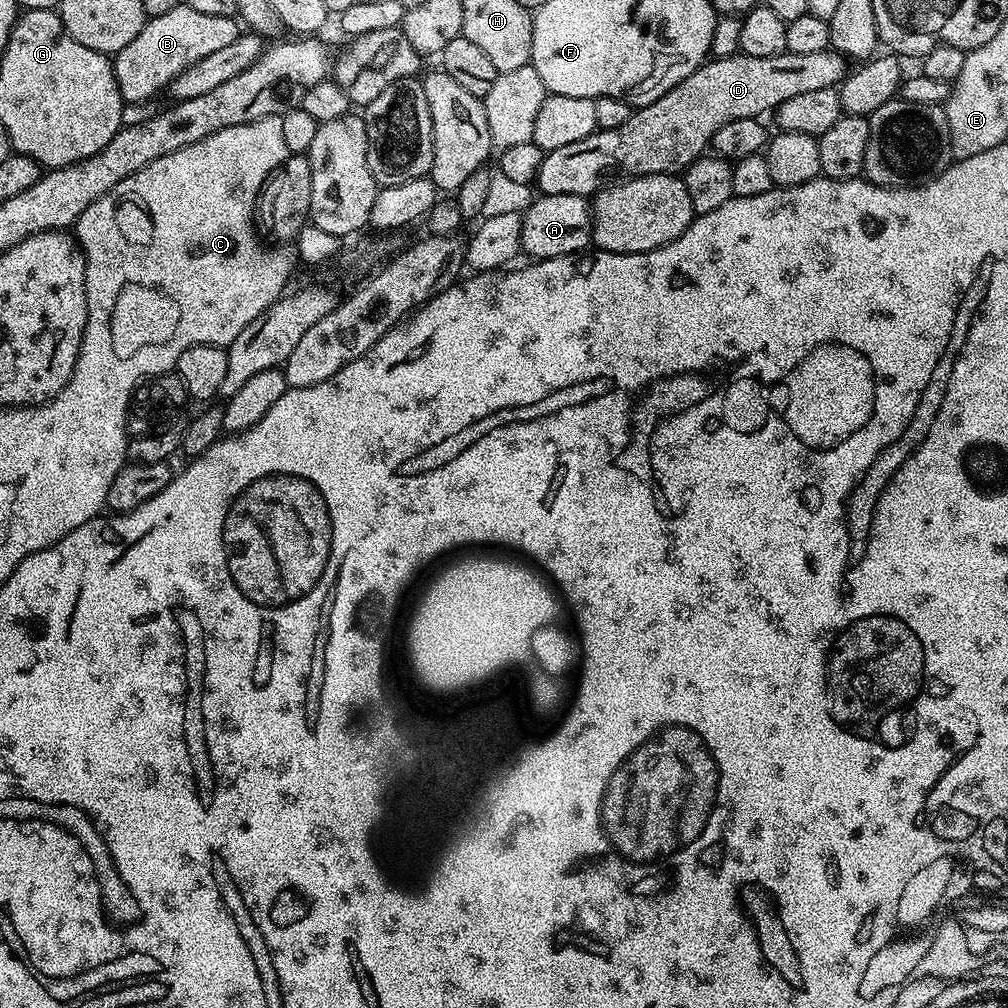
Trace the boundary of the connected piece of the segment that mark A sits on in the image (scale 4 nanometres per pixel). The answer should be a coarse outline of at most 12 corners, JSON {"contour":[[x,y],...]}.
{"contour":[[537,195],[520,217],[520,247],[549,260],[592,244],[589,201]]}

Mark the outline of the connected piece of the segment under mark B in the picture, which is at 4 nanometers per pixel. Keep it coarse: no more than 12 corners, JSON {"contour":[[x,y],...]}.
{"contour":[[187,2],[145,19],[115,53],[122,98],[140,104],[242,34]]}

